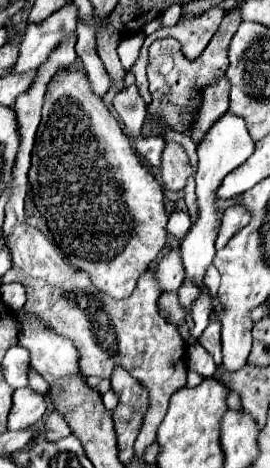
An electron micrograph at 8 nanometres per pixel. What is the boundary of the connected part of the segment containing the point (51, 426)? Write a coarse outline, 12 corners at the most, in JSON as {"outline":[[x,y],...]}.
{"outline":[[55,409],[45,421],[47,441],[63,439],[71,433],[63,415]]}

